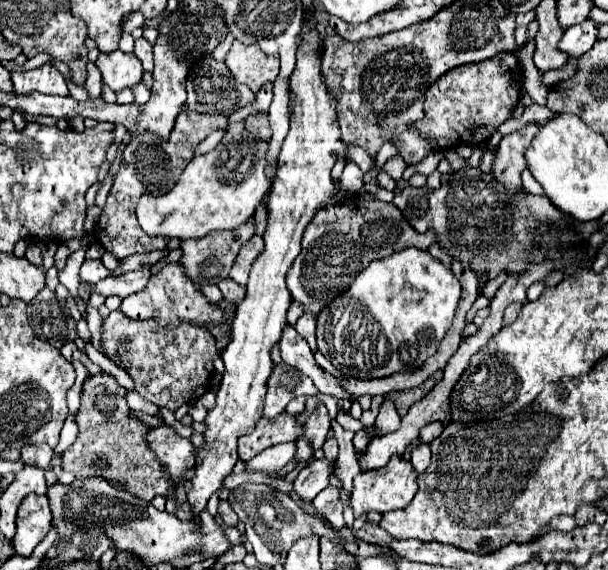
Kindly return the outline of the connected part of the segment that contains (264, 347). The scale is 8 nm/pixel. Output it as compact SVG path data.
M310 28L296 52L296 68L290 78L292 90L292 116L290 132L284 138L282 152L278 156L278 174L268 196L268 224L264 230L264 250L250 270L246 284L246 296L236 306L232 322L232 340L222 352L224 374L216 392L216 404L208 410L204 424L204 446L198 448L198 458L192 476L192 488L186 498L192 504L194 522L200 524L198 514L206 508L208 498L222 488L222 480L232 472L238 462L236 442L240 436L254 430L262 416L266 380L272 370L270 348L280 340L286 326L286 310L290 306L290 292L286 288L286 272L300 252L302 232L314 218L322 202L336 194L356 194L362 182L350 182L350 172L342 174L340 186L334 186L330 170L336 160L346 158L348 146L340 142L340 128L336 122L338 98L330 94L320 72L320 36L316 28Z

